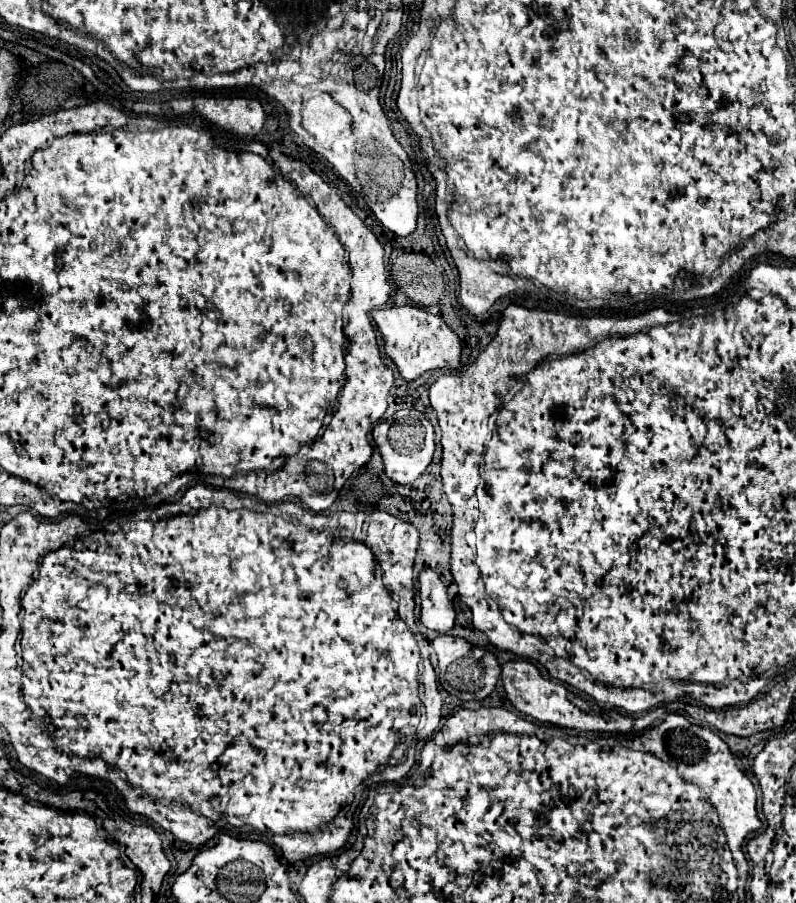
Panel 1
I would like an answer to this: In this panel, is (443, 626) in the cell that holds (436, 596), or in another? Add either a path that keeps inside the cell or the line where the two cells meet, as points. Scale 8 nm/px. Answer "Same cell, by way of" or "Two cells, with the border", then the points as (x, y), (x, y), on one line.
Same cell, by way of (442, 611)

